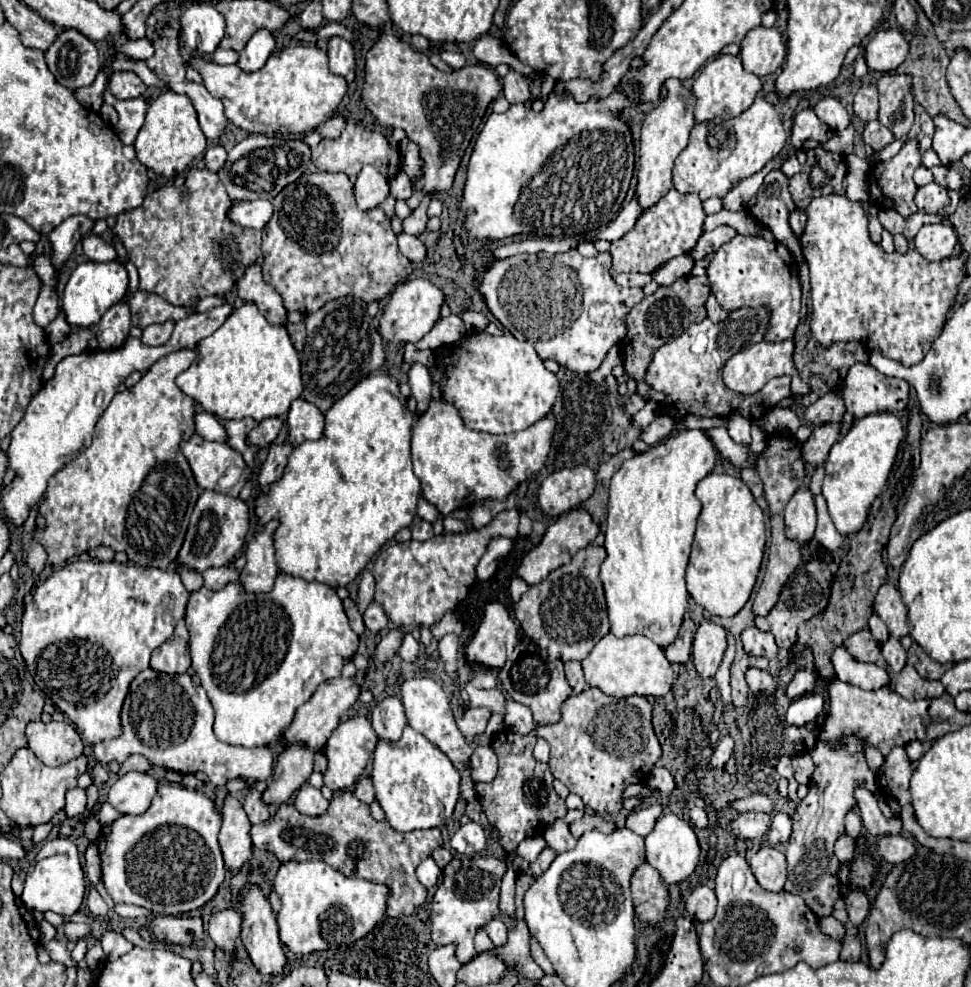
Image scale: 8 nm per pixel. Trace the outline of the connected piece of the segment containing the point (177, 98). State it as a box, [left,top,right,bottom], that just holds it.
[135,91,205,177]

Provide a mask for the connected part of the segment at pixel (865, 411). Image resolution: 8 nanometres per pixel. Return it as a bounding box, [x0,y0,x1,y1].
[843,363,909,419]

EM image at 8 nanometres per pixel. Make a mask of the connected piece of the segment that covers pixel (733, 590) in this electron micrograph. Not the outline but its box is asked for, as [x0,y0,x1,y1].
[687,473,765,617]

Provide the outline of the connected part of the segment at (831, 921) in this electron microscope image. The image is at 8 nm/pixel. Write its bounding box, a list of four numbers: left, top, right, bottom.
[819,917,845,941]

